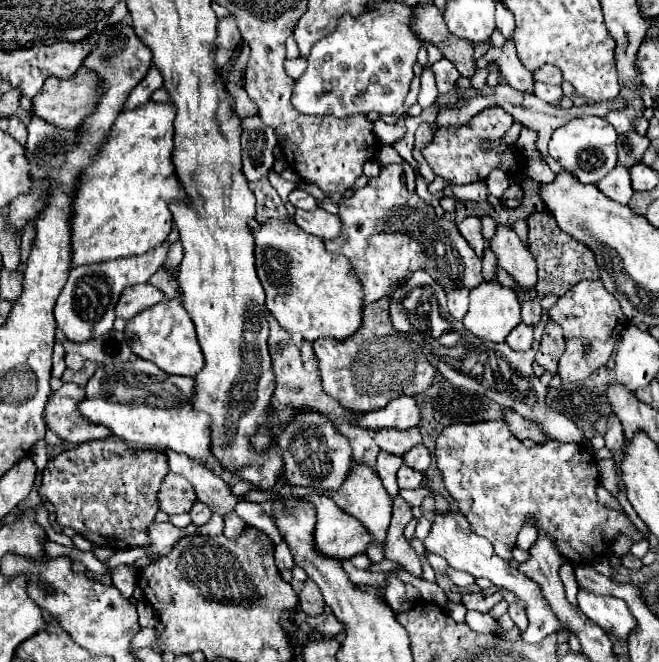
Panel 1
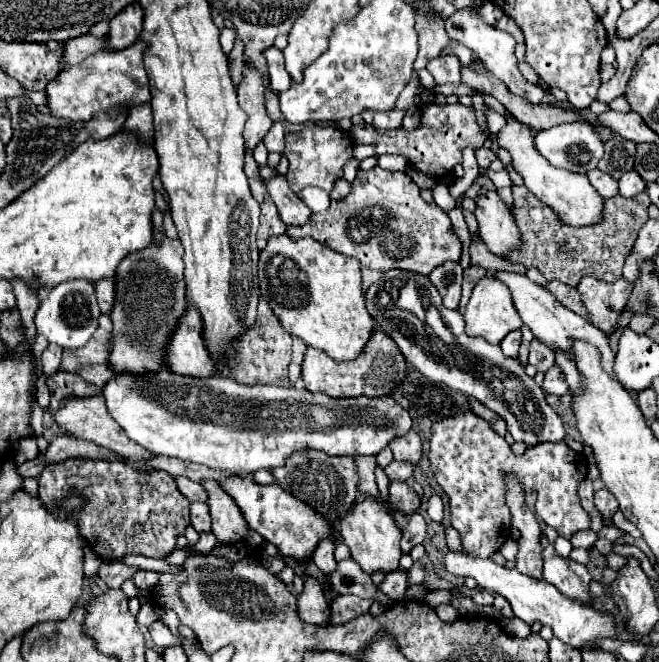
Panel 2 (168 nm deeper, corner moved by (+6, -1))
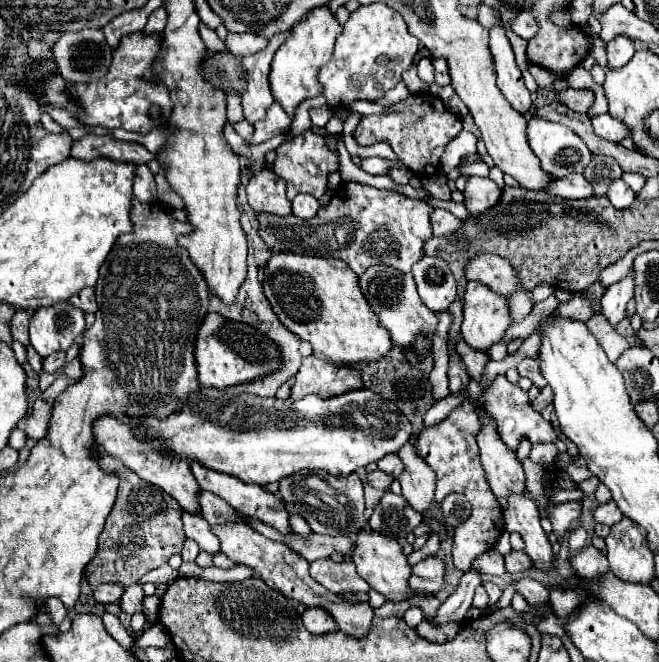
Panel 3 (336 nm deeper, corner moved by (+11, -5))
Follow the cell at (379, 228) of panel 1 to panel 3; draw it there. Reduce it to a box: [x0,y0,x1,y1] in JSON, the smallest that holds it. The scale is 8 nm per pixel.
[257,182,433,276]

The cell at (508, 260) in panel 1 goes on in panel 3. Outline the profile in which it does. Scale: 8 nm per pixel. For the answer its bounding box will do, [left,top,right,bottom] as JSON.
[463,176,501,214]

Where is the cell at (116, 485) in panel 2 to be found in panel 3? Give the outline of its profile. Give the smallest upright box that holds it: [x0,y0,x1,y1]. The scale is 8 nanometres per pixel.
[87,454,185,590]

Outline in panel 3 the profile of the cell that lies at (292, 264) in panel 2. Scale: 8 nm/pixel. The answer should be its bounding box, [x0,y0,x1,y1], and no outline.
[263,254,391,364]

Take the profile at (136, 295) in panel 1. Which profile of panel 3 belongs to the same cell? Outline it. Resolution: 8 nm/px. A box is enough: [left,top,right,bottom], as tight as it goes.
[69,288,97,312]

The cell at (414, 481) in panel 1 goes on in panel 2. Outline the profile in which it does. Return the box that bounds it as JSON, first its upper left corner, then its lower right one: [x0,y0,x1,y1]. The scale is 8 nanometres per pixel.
[386,482,420,514]

